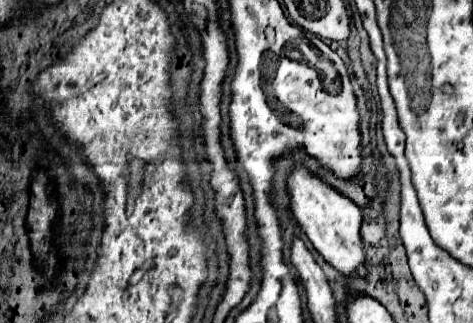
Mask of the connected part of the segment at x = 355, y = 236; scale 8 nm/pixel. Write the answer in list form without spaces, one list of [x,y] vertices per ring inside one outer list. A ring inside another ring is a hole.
[[[297,165],[291,171],[289,193],[291,193],[293,215],[297,217],[301,229],[305,231],[313,247],[319,251],[319,255],[331,267],[335,267],[341,275],[345,277],[357,275],[359,269],[367,263],[367,253],[365,253],[363,239],[359,233],[361,223],[363,223],[361,209],[353,201],[343,197],[341,193],[331,189],[329,185],[325,185],[321,179],[311,175],[303,165]]]

